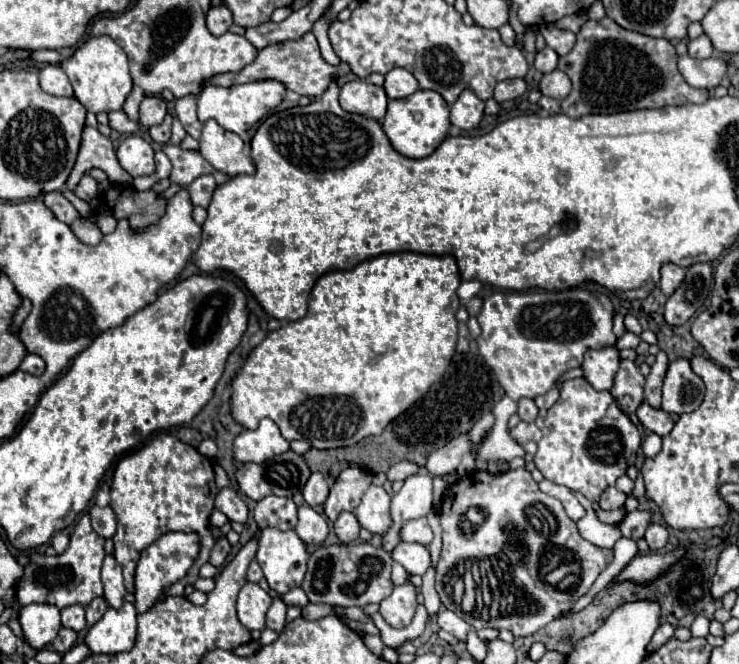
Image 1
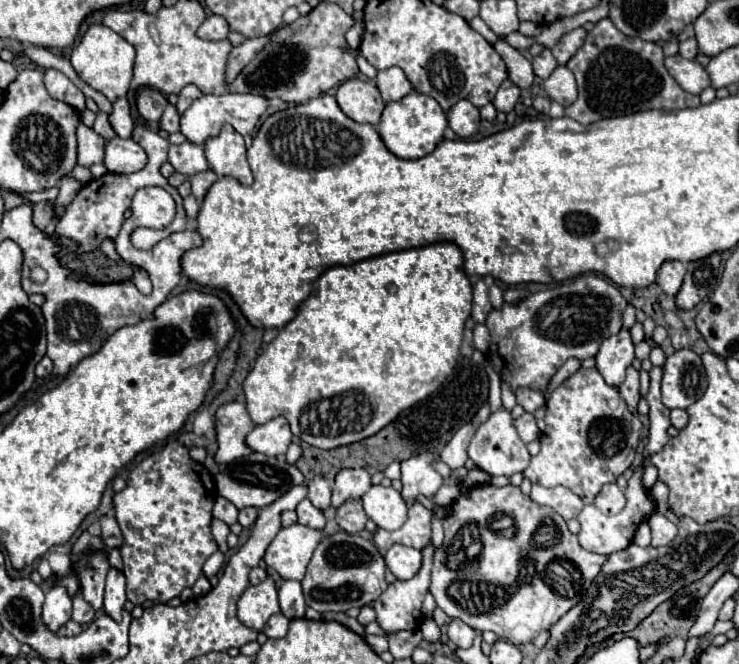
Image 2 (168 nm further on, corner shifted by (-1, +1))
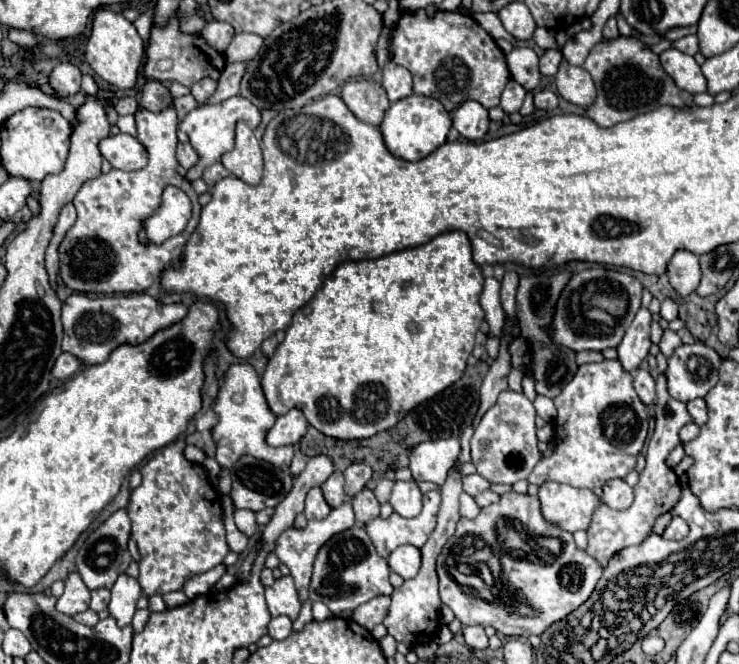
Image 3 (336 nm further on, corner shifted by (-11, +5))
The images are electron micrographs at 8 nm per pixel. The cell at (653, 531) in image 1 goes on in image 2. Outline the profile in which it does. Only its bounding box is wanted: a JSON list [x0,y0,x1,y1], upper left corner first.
[647,514,677,546]

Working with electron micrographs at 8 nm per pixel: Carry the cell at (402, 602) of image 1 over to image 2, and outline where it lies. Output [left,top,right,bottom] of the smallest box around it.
[373,542,435,634]

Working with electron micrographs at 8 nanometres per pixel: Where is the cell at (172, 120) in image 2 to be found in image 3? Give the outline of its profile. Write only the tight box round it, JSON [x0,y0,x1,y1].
[175,94,197,122]

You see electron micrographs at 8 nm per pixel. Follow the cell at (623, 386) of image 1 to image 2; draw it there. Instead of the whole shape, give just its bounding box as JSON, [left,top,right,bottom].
[617,366,641,414]

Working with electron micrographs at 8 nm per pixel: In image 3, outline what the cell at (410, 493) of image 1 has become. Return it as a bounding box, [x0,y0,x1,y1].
[409,438,461,486]

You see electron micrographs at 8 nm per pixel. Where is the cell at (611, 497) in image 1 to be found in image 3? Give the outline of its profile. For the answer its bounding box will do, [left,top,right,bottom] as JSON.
[603,480,633,510]

